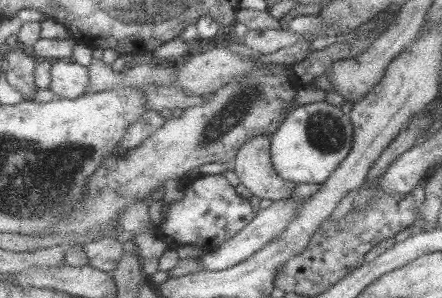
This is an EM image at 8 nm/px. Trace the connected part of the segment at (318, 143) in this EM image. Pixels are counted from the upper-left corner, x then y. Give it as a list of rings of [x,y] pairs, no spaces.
[[[319,101],[301,105],[288,116],[280,131],[271,136],[273,159],[281,176],[298,185],[324,185],[348,159],[355,141],[355,128],[340,105]]]

